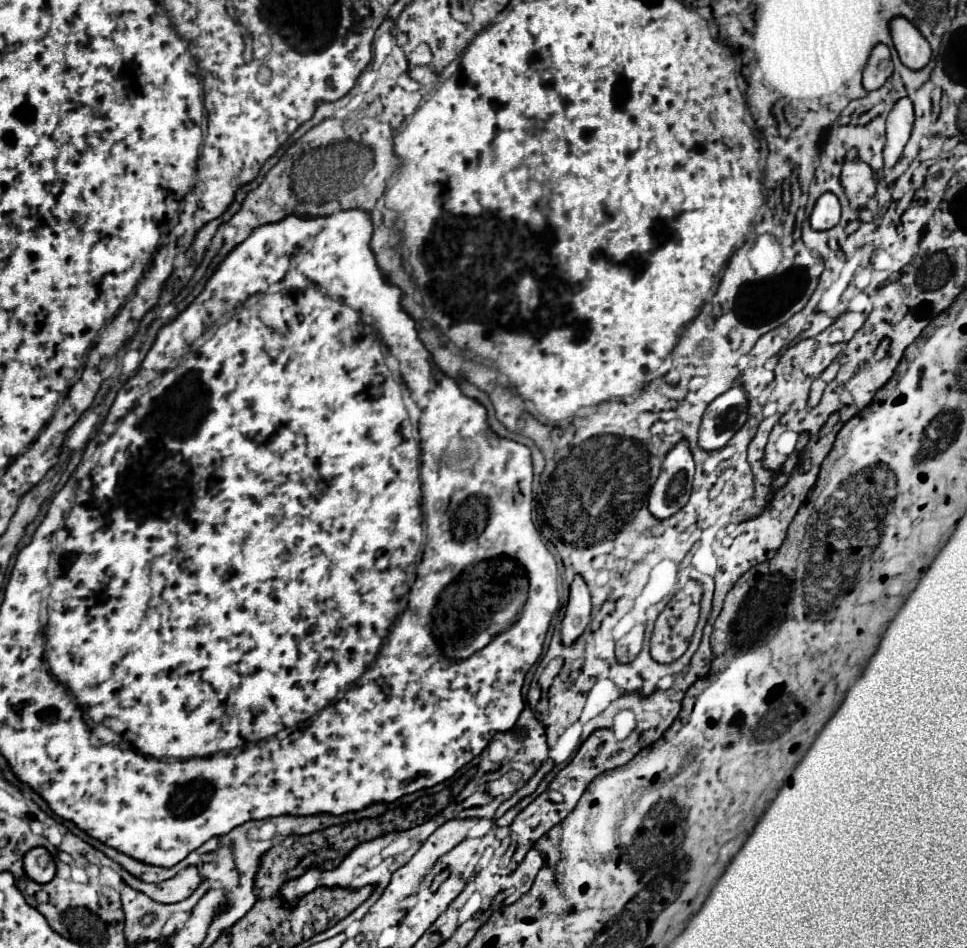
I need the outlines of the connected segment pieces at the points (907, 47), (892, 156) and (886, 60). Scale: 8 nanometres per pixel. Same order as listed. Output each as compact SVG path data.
M892 17L888 23L894 47L898 51L900 61L910 67L910 69L922 69L930 57L930 45L928 41L924 41L924 37L920 35L920 31L906 19L906 17Z
M902 97L892 107L888 119L886 119L886 145L884 145L884 167L896 165L896 161L902 155L904 145L910 139L914 125L914 109L912 101L908 97Z
M876 45L872 49L872 55L870 55L868 65L864 69L864 89L866 91L880 89L890 75L892 75L890 49L886 45Z

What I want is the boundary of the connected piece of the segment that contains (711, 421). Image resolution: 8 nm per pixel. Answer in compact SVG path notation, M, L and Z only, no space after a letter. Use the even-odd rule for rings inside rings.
M742 383L732 385L716 397L702 419L698 445L706 451L724 447L748 419L748 395Z

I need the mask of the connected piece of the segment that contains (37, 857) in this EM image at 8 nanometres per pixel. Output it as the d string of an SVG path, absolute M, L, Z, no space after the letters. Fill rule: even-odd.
M34 847L24 855L24 871L36 883L48 883L56 875L54 857L44 847Z

